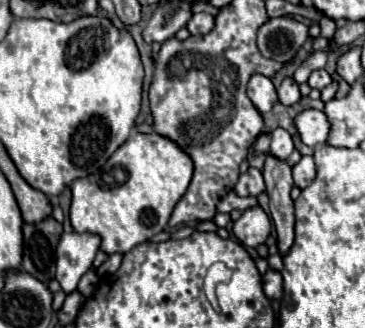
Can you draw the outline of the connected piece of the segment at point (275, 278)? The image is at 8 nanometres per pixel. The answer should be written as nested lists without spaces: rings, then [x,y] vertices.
[[[268,269],[264,279],[264,293],[268,299],[280,299],[282,297],[282,275],[274,269]]]

